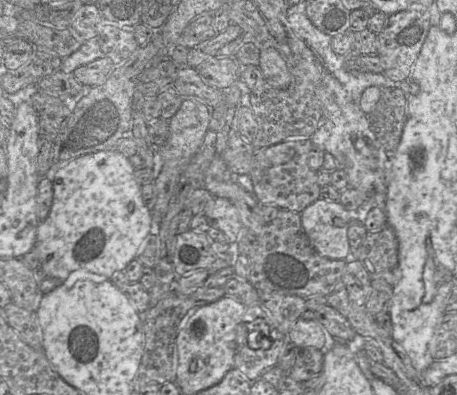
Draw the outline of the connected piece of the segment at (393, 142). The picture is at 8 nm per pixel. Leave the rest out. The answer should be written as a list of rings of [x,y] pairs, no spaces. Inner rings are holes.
[[[382,88],[380,98],[367,115],[370,128],[388,154],[401,140],[407,118],[407,96],[398,88]]]

